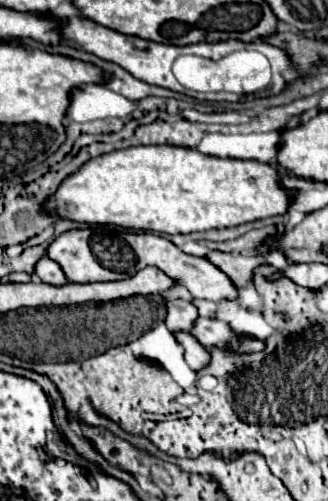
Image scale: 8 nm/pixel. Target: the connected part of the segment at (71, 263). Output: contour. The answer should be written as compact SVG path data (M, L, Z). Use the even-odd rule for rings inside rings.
M96 227L86 229L72 229L60 233L50 245L46 255L56 261L66 279L72 283L92 283L92 281L116 281L128 279L136 275L136 271L144 269L146 265L162 269L168 277L174 277L176 285L182 285L190 291L192 299L226 299L236 297L236 287L230 279L216 269L204 257L186 255L180 251L172 241L156 235L156 233L126 233L126 231L108 231L108 243L102 243L104 233Z

